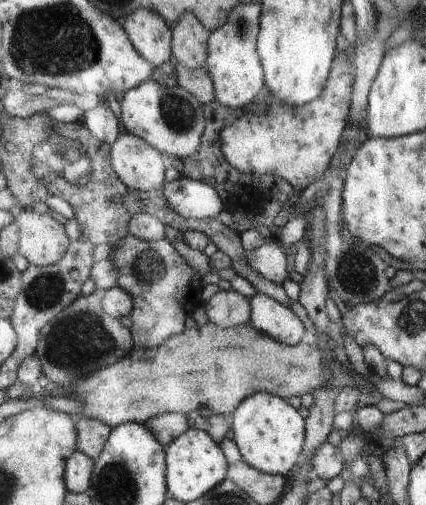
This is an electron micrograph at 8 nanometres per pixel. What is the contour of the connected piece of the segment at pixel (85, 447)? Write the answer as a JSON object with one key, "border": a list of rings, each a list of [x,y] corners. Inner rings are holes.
{"border":[[[77,418],[78,448],[95,461],[101,458],[113,435],[113,427],[95,418]]]}

